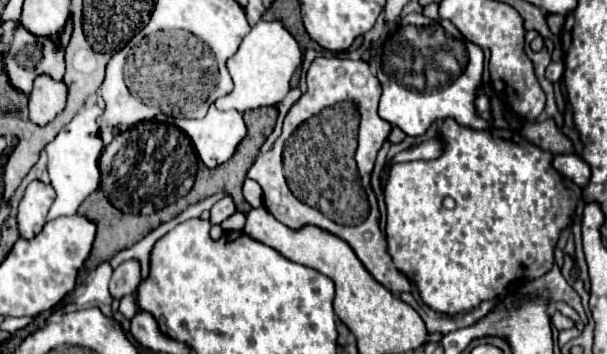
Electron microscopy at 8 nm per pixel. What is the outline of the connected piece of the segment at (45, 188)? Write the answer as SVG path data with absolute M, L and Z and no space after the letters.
M32 181L18 205L18 229L24 239L34 237L46 223L46 213L54 201L56 193L52 185L42 181Z

